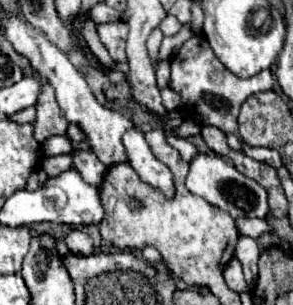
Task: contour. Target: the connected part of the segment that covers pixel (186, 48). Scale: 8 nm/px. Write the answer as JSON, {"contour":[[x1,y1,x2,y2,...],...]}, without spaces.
{"contour":[[195,35,181,45,177,55,171,59,171,83,169,87,181,95,181,107,199,125,213,125,223,133,237,135,237,115,247,97,253,93,273,89,273,73,269,69,241,79,227,71,223,63,215,57,213,49,205,41,203,35]]}

